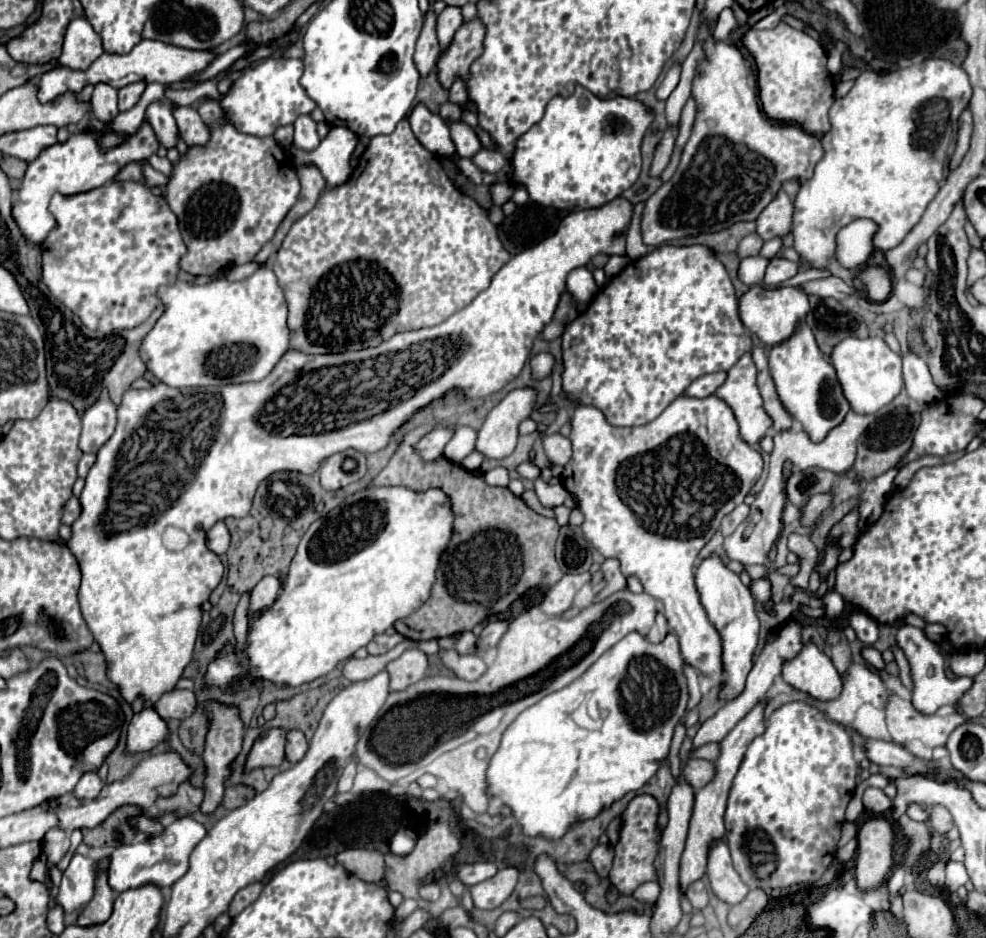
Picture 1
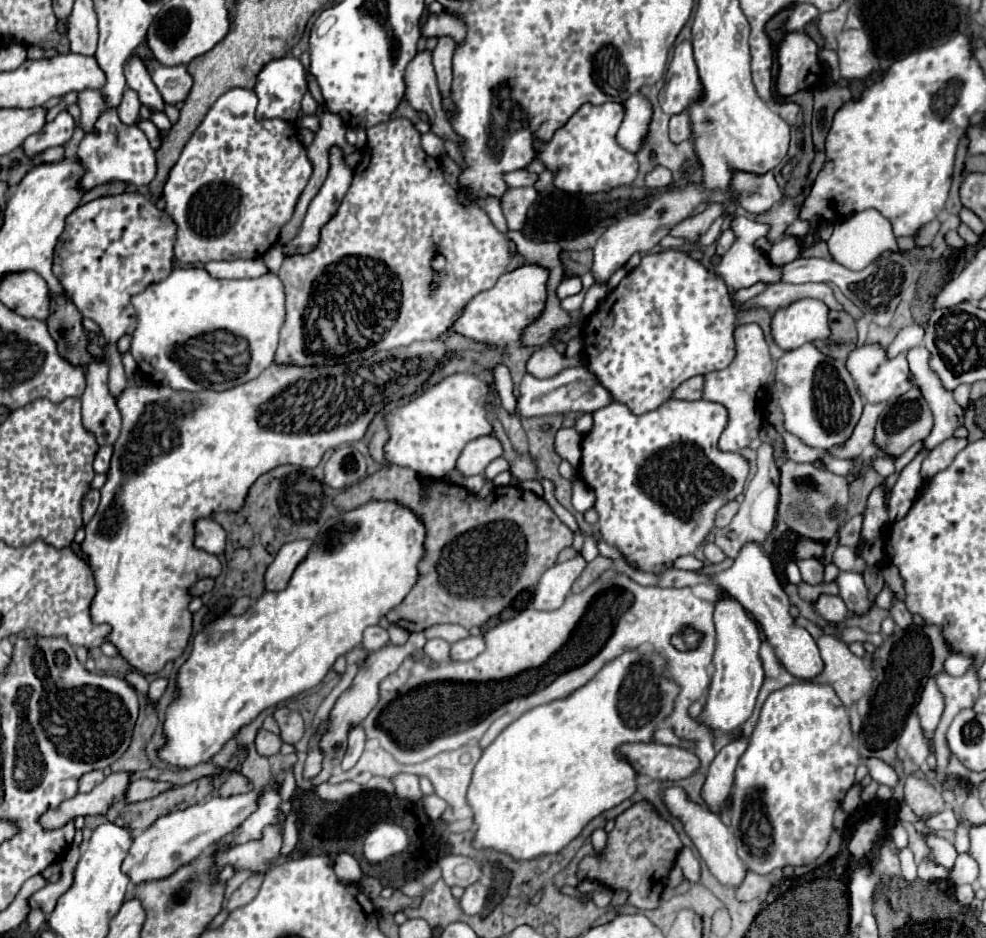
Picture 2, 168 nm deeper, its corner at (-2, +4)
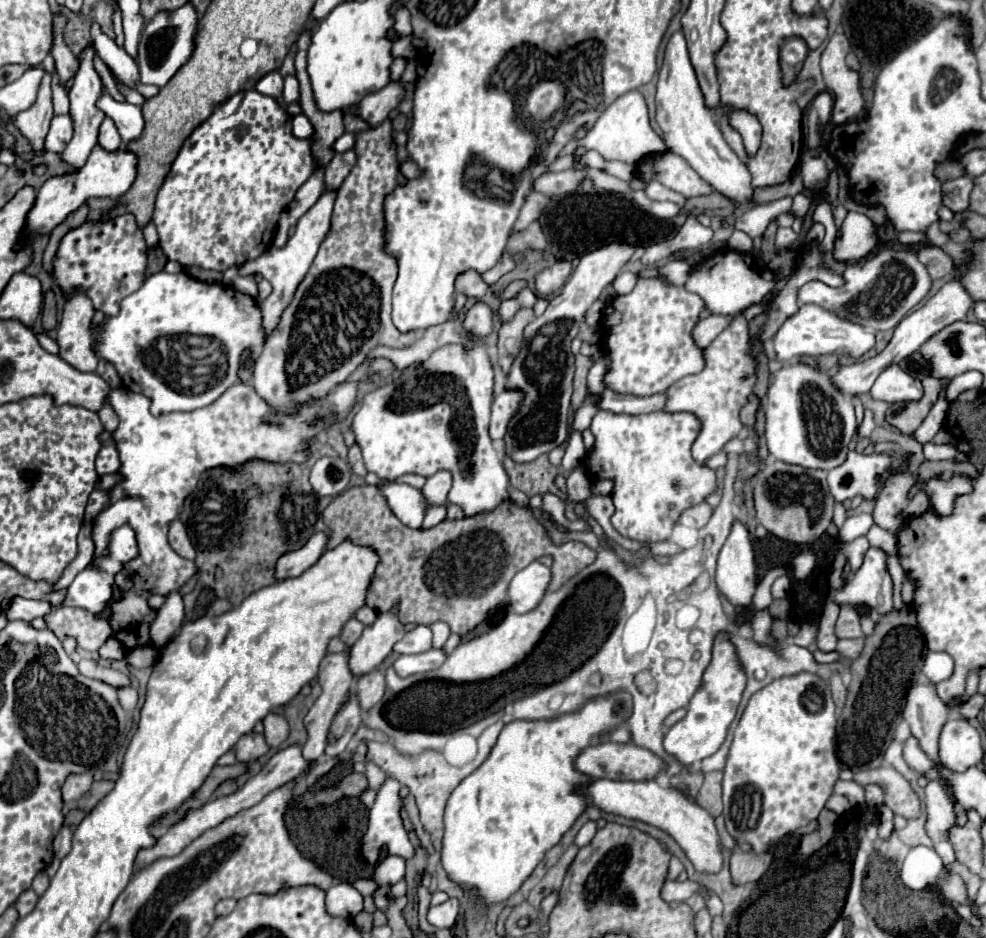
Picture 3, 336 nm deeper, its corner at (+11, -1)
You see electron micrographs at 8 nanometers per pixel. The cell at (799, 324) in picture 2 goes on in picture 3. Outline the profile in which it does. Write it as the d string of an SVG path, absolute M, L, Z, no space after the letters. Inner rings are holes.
M802 304L800 310L796 312L796 316L790 316L788 320L784 320L784 324L780 326L780 332L776 332L776 336L774 336L774 352L776 352L776 358L782 362L796 358L796 356L804 356L804 354L822 356L822 354L830 354L830 352L838 352L838 350L844 350L850 356L862 356L872 346L874 346L872 332L868 332L866 328L862 328L858 324L842 320L836 314L824 310L816 304Z

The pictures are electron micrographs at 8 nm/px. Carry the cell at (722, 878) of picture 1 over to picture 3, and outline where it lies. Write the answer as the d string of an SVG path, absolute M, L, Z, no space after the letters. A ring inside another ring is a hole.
M592 780L582 792L588 794L590 804L602 808L604 812L642 820L650 826L656 826L656 828L668 832L678 842L678 846L686 852L688 860L694 864L694 868L698 872L716 874L722 870L724 856L720 850L720 838L718 838L718 832L714 826L714 818L704 808L700 808L696 802L688 800L680 790L662 788L654 780L648 780L648 782Z

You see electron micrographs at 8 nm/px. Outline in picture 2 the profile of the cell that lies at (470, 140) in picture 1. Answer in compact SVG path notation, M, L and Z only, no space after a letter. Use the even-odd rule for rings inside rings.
M439 37L437 47L433 49L433 67L439 81L439 91L443 95L443 109L445 109L445 91L449 91L451 83L451 57L453 57L455 41L451 37Z

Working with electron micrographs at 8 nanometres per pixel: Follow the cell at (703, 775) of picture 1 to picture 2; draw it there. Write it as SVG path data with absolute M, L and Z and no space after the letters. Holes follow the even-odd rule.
M625 743L617 747L617 755L625 759L639 775L653 781L679 781L697 771L693 751L663 743Z

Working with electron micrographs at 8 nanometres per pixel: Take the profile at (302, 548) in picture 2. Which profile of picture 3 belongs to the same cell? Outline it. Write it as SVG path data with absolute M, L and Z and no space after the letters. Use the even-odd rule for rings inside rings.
M314 534L300 550L296 552L286 552L276 560L276 580L284 578L294 578L300 576L304 570L308 570L324 552L326 548L326 534Z

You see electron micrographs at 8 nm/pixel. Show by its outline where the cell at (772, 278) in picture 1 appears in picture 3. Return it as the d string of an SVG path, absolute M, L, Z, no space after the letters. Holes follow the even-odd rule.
M880 248L878 252L860 260L856 266L846 268L844 284L840 288L828 288L828 284L820 284L820 280L810 280L804 284L804 288L800 288L798 302L818 304L848 322L882 332L892 330L908 314L908 310L928 294L930 282L932 280L924 264L918 262L916 252Z

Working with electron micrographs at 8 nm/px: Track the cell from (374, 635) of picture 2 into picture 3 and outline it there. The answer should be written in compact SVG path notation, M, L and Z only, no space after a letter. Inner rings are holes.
M352 618L352 620L348 620L348 622L346 622L346 626L344 626L344 630L342 630L340 638L342 638L342 640L348 644L348 646L352 646L352 644L354 644L354 642L360 638L362 630L364 630L362 622L358 622L356 618Z

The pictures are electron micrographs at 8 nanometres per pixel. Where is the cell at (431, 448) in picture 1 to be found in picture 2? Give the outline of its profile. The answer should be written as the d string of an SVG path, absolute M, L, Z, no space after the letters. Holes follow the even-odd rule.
M453 373L437 385L425 389L413 401L385 415L389 439L385 443L385 459L399 467L409 467L425 479L441 479L455 467L463 447L483 435L493 433L487 419L489 383L473 373Z

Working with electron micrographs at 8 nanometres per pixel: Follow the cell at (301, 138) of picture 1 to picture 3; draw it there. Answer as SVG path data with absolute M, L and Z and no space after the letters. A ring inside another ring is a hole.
M286 76L284 78L284 102L286 104L294 104L298 102L300 94L298 94L298 80L296 76Z

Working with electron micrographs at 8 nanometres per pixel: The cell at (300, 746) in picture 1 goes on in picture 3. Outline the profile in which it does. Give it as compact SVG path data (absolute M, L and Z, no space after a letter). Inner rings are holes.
M270 712L264 720L264 738L272 748L278 748L288 738L288 722L284 716Z

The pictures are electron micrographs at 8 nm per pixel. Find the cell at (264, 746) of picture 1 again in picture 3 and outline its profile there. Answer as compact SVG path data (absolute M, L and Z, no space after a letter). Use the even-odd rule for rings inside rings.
M250 732L250 734L244 734L238 742L236 742L236 758L238 762L246 764L246 762L252 762L252 760L258 760L260 756L264 756L268 752L268 744L264 740L262 734L256 734L256 732Z

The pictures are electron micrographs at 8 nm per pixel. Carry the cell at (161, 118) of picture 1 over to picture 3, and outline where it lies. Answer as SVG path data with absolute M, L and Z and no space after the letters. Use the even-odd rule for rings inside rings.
M92 24L92 36L94 36L96 52L98 52L100 60L110 68L112 76L120 84L124 84L128 88L134 88L136 82L138 82L138 78L140 78L136 60L132 56L128 56L126 50L120 48L112 38L108 38L106 34L102 34L98 24Z

